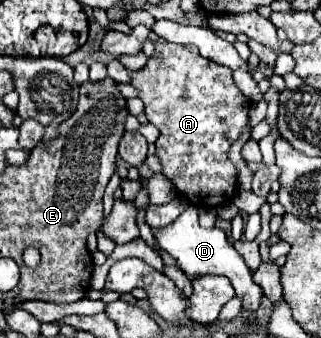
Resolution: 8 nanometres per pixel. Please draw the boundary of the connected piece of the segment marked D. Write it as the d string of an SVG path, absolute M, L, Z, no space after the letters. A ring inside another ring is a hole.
M191 205L191 209L183 211L177 221L173 221L167 227L155 229L155 239L157 239L159 247L165 249L177 261L177 267L181 267L181 271L189 279L197 279L197 277L203 277L203 275L223 275L231 281L237 297L241 299L243 309L245 311L257 311L257 307L261 303L261 297L263 297L263 291L253 281L251 269L243 261L243 257L235 251L235 247L227 241L225 231L221 231L217 227L201 229L201 225L197 221L197 207Z

